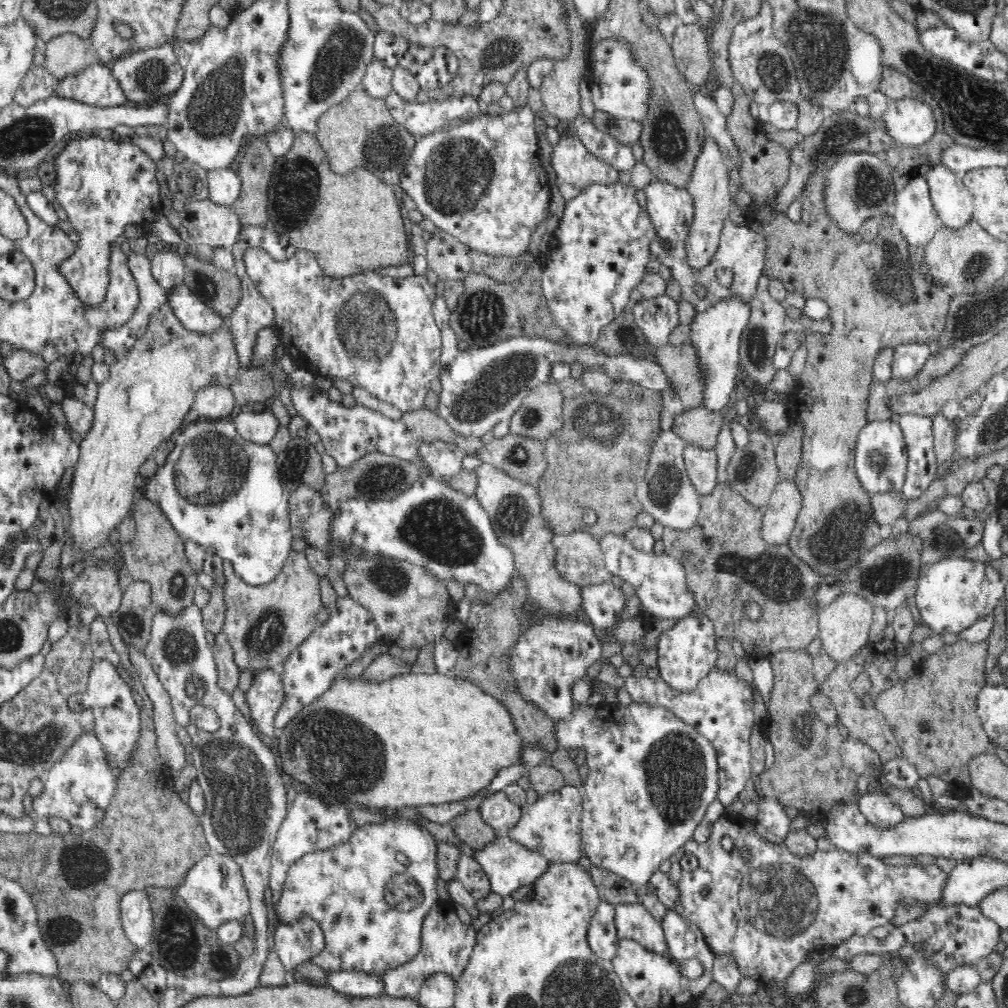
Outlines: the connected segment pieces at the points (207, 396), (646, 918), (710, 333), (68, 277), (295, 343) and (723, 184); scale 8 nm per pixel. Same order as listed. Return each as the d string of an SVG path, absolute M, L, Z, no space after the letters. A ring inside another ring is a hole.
M214 385L198 390L192 407L198 415L214 420L227 419L235 404L235 397L227 386Z
M617 901L615 917L619 940L634 939L637 945L671 960L670 947L666 943L662 925L655 921L642 904Z
M726 295L712 303L707 309L698 312L693 318L690 341L697 346L703 366L707 392L701 406L714 413L722 413L726 410L730 394L735 387L736 373L740 366L739 352L742 332L750 322L752 307L750 301L746 301L740 295Z
M70 137L54 158L56 178L53 182L55 197L67 214L67 220L80 236L76 248L57 264L56 270L70 285L74 296L83 308L97 309L106 301L110 284L110 252L115 239L124 232L128 224L147 224L151 218L152 208L160 203L160 190L156 181L157 163L140 150L140 147L129 142L105 140L101 137L76 140Z
M250 248L244 252L244 262L246 263L246 271L258 290L265 296L265 299L272 305L274 309L274 320L277 333L281 339L284 351L297 362L298 367L309 370L315 376L328 376L331 379L344 378L353 386L362 387L363 390L369 391L374 398L378 398L390 405L394 405L397 413L416 411L425 408L426 396L430 392L432 380L439 378L441 374L441 352L443 344L441 339L441 330L437 325L433 304L436 298L436 292L428 283L425 275L412 275L408 277L389 277L390 267L378 268L378 270L369 271L367 273L352 274L349 277L336 278L324 274L321 266L317 263L311 252L298 248L296 254L288 260L276 261L270 253L262 248Z
M706 135L692 178L687 183L688 192L693 198L693 220L689 222L688 234L684 234L684 249L687 252L686 264L694 273L709 266L714 258L720 244L724 222L728 219L728 213L734 205L728 172L729 162L726 160L724 151L712 137Z

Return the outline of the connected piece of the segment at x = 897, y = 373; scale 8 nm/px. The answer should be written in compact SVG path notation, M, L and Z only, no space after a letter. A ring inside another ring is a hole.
M902 343L894 347L893 377L910 380L933 356L931 348L924 344Z

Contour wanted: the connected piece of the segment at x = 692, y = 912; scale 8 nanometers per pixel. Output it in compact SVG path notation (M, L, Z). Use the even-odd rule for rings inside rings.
M722 814L718 820L714 821L712 824L712 830L710 831L710 836L708 836L706 842L697 842L694 838L690 838L684 846L680 846L680 849L676 851L672 857L669 858L672 862L672 867L670 868L669 874L673 877L673 880L678 883L681 887L681 892L683 895L681 906L678 908L678 913L684 915L690 922L693 922L700 930L704 942L712 949L712 952L718 956L730 957L742 977L757 978L760 983L773 983L773 982L786 982L792 974L794 967L799 966L806 960L806 957L811 953L821 951L823 948L835 947L837 944L848 940L854 935L868 934L872 928L876 926L888 925L889 920L894 915L894 908L898 902L914 902L914 900L927 901L932 904L934 901L940 901L943 898L944 892L946 891L946 884L948 884L949 874L944 872L942 868L938 866L893 866L888 865L883 860L872 857L868 854L862 855L850 855L845 851L838 848L832 847L830 851L823 852L817 849L815 854L810 857L797 857L793 853L790 853L790 849L786 848L784 845L771 844L761 838L755 831L755 824L740 815L730 815ZM728 836L732 839L734 843L734 848L732 850L724 850L722 848L722 838ZM749 847L751 854L751 861L747 862L745 860L745 855L741 852L742 848ZM684 853L692 853L698 859L699 866L696 870L687 872L681 869L680 860L684 856Z

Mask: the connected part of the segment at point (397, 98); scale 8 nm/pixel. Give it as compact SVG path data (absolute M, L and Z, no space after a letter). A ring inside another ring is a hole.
M393 90L384 101L396 124L410 130L412 134L420 134L420 136L428 134L428 132L434 132L434 130L437 131L442 126L448 126L448 124L439 124L438 122L449 123L452 120L458 120L458 118L464 120L464 118L470 118L470 116L476 117L480 112L485 111L486 107L484 102L476 95L454 95L452 93L444 93L437 100L418 103L416 100L408 102Z

